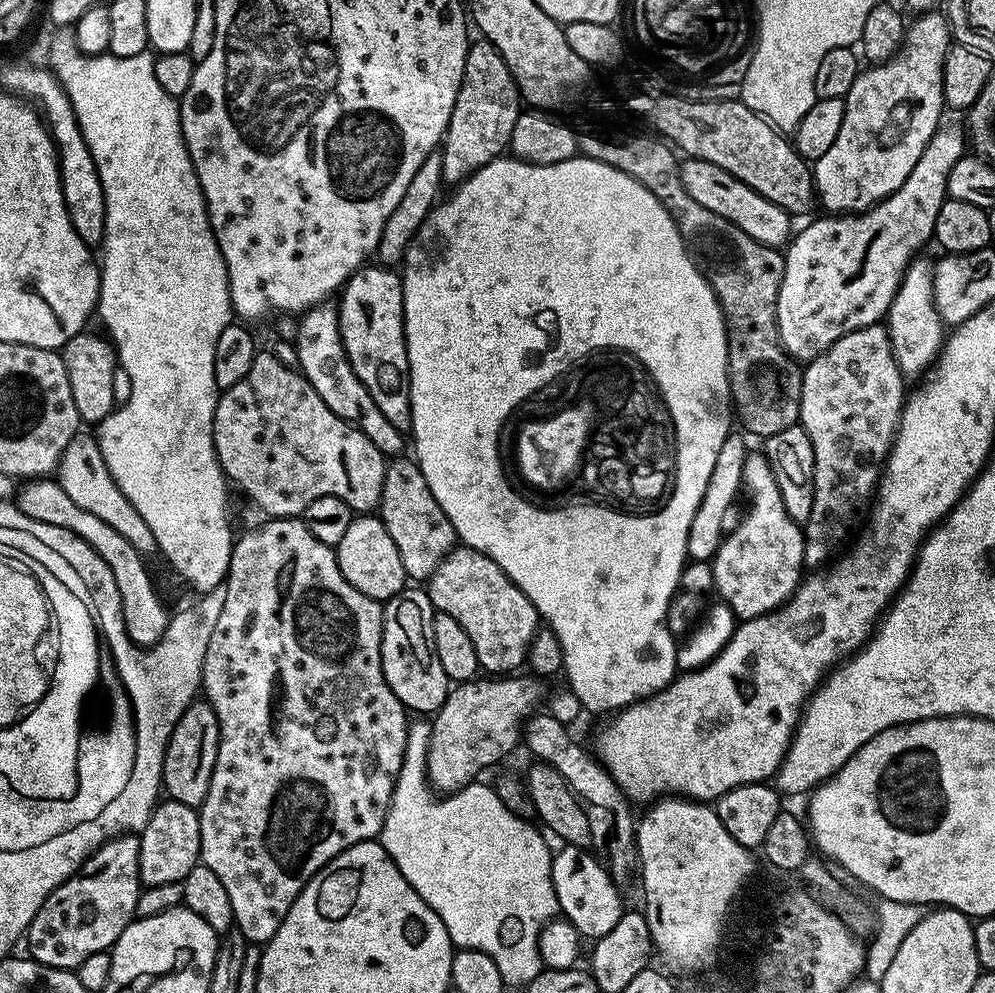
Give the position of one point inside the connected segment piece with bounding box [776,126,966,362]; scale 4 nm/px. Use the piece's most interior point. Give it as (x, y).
(842, 272)

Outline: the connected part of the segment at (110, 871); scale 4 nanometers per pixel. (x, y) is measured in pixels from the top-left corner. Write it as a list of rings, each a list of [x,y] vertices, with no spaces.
[[[121,834],[104,843],[99,850],[92,853],[81,864],[79,872],[71,879],[62,882],[42,902],[38,914],[30,922],[26,933],[28,940],[27,955],[51,968],[67,968],[75,970],[86,958],[92,954],[109,951],[115,944],[122,930],[130,924],[135,917],[137,898],[142,891],[139,874],[139,848],[140,840],[134,834]]]

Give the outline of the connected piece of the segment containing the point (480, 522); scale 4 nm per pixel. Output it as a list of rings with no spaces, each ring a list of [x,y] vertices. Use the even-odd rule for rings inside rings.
[[[579,154],[557,164],[528,164],[525,160],[501,158],[491,160],[486,166],[479,168],[453,192],[456,193],[448,201],[445,199],[437,203],[429,212],[414,234],[402,261],[404,337],[408,347],[412,387],[410,436],[416,439],[414,456],[438,506],[442,506],[442,510],[450,518],[457,537],[466,542],[467,547],[487,554],[519,586],[522,594],[530,598],[539,619],[554,633],[563,656],[562,672],[563,675],[568,675],[567,687],[578,696],[582,708],[589,713],[612,714],[667,688],[678,672],[678,644],[673,633],[668,630],[668,607],[688,555],[688,536],[684,533],[684,528],[690,528],[690,522],[694,522],[694,510],[698,508],[700,496],[706,494],[706,482],[710,482],[718,449],[730,435],[728,419],[733,419],[734,405],[732,387],[728,381],[728,325],[724,323],[724,312],[707,275],[701,269],[699,272],[695,262],[688,257],[688,248],[680,233],[681,225],[674,222],[666,206],[662,206],[662,202],[658,202],[658,198],[654,198],[654,194],[650,194],[646,186],[630,178],[630,174],[622,174],[622,170],[614,166],[606,166]],[[578,358],[600,358],[600,373],[604,370],[606,360],[638,362],[640,368],[656,372],[657,387],[662,390],[661,401],[670,408],[670,414],[674,414],[680,456],[680,484],[676,484],[676,500],[668,504],[668,512],[664,512],[664,516],[656,516],[656,520],[624,520],[624,516],[600,512],[600,508],[579,508],[578,486],[536,486],[534,480],[522,480],[496,468],[496,424],[499,420],[504,420],[506,406],[518,403],[521,394],[528,395],[528,388],[536,378],[548,380],[552,368],[560,368],[560,364],[566,362],[576,362]]]

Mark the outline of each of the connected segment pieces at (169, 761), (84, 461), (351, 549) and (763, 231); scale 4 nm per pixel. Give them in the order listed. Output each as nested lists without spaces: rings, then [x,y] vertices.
[[[196,698],[178,718],[166,746],[162,788],[167,799],[177,800],[185,806],[199,810],[202,802],[206,802],[206,794],[210,790],[210,778],[214,774],[214,762],[218,758],[219,741],[218,714],[214,714],[207,699]]]
[[[81,430],[74,438],[70,438],[64,457],[60,459],[58,483],[66,490],[66,494],[70,494],[70,502],[74,502],[74,506],[82,506],[86,514],[102,518],[106,526],[118,530],[118,534],[122,534],[122,538],[126,538],[126,542],[130,542],[130,546],[134,546],[134,550],[141,556],[151,557],[151,552],[157,551],[153,531],[146,518],[142,518],[142,514],[138,514],[136,507],[128,501],[128,496],[122,494],[118,482],[106,466],[106,458],[102,458],[100,443],[96,441],[95,435],[88,433],[87,436],[86,432]]]
[[[357,515],[346,529],[342,542],[334,547],[342,578],[346,578],[354,590],[362,590],[362,594],[381,602],[387,602],[404,591],[408,575],[402,566],[402,558],[398,558],[398,546],[394,546],[394,538],[390,538],[379,515]]]
[[[684,158],[680,160],[680,177],[682,186],[688,191],[687,199],[692,204],[702,206],[724,219],[725,225],[731,226],[737,232],[744,232],[754,242],[764,244],[767,248],[783,249],[793,235],[793,217],[782,206],[770,202],[770,198],[762,198],[758,190],[746,186],[734,174],[722,170],[722,166],[714,166],[714,162]]]

